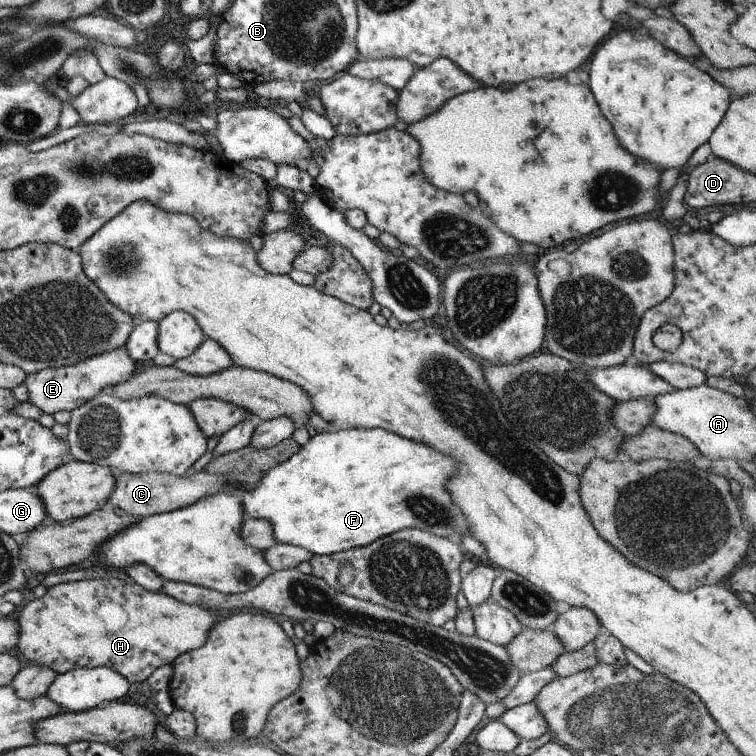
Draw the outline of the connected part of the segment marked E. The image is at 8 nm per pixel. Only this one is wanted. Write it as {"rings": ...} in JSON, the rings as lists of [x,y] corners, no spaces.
{"rings":[[[122,345],[106,353],[89,356],[73,365],[42,369],[38,374],[28,375],[23,383],[29,392],[29,402],[38,406],[42,413],[53,415],[60,410],[72,412],[96,395],[107,392],[110,387],[126,382],[140,368],[140,363],[133,361],[125,345]]]}

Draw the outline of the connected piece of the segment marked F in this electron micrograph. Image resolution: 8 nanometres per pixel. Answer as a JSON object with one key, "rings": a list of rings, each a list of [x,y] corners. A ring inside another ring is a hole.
{"rings":[[[341,429],[338,432],[330,433],[330,431],[314,431],[304,446],[300,447],[296,455],[289,458],[286,462],[273,466],[261,479],[259,483],[246,492],[240,493],[243,502],[243,509],[246,516],[252,518],[266,519],[273,526],[273,533],[277,542],[286,543],[304,547],[314,555],[331,555],[337,552],[350,550],[352,547],[363,547],[379,538],[388,536],[402,529],[422,529],[423,531],[432,530],[432,534],[442,536],[442,538],[450,538],[452,542],[461,545],[458,536],[468,534],[468,526],[466,526],[466,518],[462,514],[462,510],[458,505],[454,506],[454,501],[450,500],[450,494],[446,492],[446,482],[448,478],[456,472],[458,464],[444,454],[438,454],[438,450],[430,448],[430,446],[422,446],[418,442],[410,442],[398,434],[390,434],[386,430],[350,430]]]}

